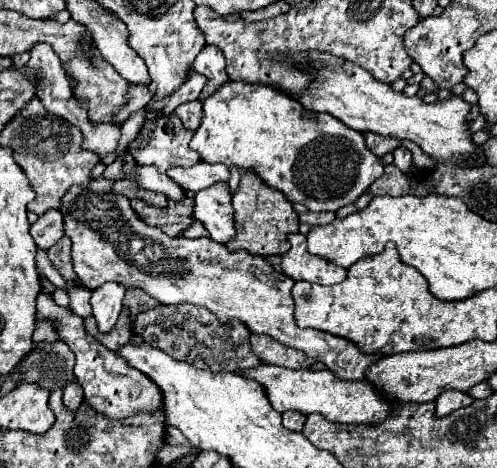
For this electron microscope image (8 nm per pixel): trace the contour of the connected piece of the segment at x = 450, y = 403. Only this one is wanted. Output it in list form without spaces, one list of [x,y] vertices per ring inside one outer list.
[[[444,391],[438,399],[436,399],[436,415],[444,417],[460,407],[468,407],[474,399],[468,393],[462,391]]]

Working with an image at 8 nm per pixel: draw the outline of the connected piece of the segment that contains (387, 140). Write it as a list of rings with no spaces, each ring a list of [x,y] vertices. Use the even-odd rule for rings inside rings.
[[[366,133],[364,137],[366,137],[368,149],[378,157],[392,153],[400,145],[400,139],[394,139],[394,137],[382,137],[382,135],[372,135],[372,133]]]

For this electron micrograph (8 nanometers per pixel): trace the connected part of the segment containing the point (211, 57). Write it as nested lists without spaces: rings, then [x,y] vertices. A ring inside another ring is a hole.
[[[204,47],[196,57],[192,69],[208,79],[202,93],[214,93],[228,81],[228,75],[224,71],[224,55],[220,55],[218,47]]]

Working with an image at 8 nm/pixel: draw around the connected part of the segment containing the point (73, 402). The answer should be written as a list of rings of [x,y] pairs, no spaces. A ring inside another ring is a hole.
[[[76,379],[64,385],[64,405],[66,405],[70,411],[78,409],[78,405],[82,403],[82,399],[84,399],[82,387],[80,387],[80,383],[78,383]]]

